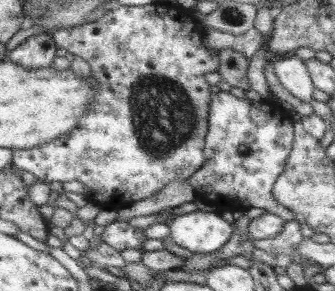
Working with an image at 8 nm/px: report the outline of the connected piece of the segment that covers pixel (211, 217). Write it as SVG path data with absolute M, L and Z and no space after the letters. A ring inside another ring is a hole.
M194 211L179 215L168 222L173 242L196 252L216 252L232 239L234 228L220 218L220 214Z

